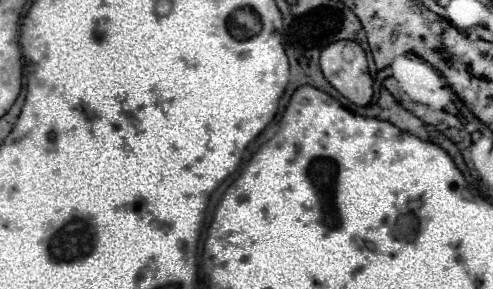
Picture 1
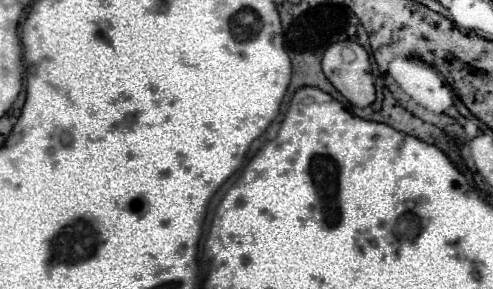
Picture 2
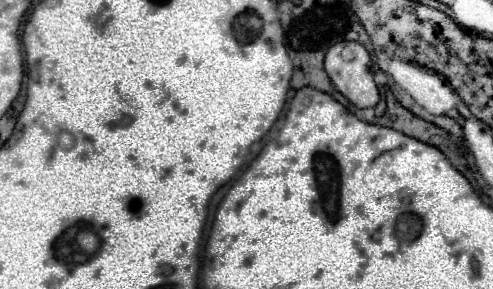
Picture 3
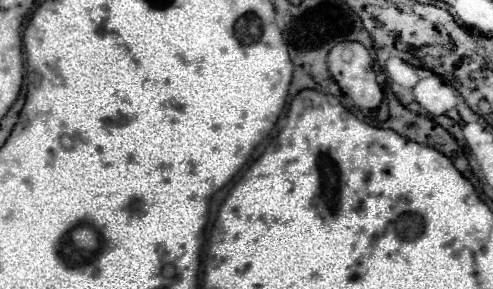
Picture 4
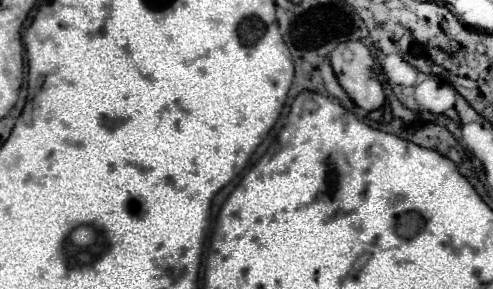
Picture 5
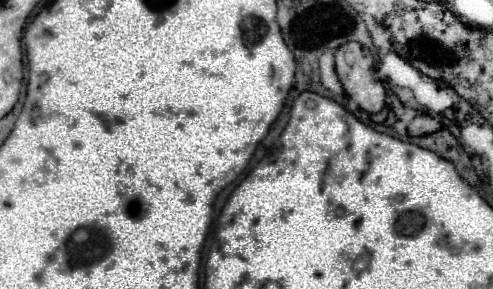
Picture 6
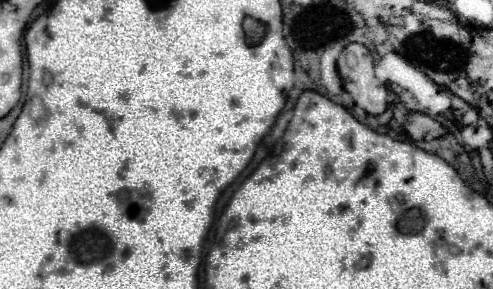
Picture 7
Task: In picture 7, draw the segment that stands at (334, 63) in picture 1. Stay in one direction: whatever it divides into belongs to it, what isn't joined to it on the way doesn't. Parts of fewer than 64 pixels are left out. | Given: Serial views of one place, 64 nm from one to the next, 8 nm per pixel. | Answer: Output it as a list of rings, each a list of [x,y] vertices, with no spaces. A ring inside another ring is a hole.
[[[348,44],[340,58],[338,58],[338,74],[342,76],[342,84],[344,84],[344,90],[354,98],[354,102],[366,110],[368,114],[382,114],[386,110],[386,98],[388,98],[388,92],[386,92],[386,86],[374,76],[374,58],[370,54],[370,50],[362,44]]]

